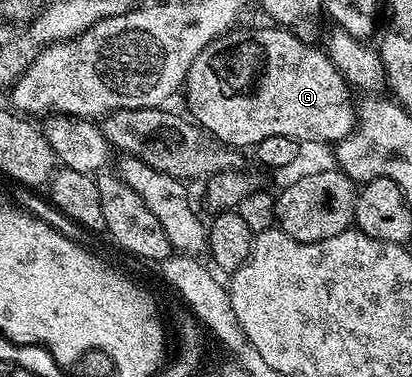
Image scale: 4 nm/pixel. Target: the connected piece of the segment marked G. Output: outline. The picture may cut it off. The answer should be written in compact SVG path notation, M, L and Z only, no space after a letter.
M266 25L267 27L243 27L240 31L238 29L230 29L225 31L223 35L219 35L211 43L201 49L201 53L197 54L196 60L193 61L192 67L188 71L185 82L185 91L187 89L187 107L191 110L190 118L208 136L214 137L218 142L236 149L254 148L255 144L265 141L265 137L285 136L293 137L300 141L312 139L315 143L328 143L334 145L349 134L355 127L357 118L357 107L353 102L351 103L352 88L344 81L342 73L338 71L335 66L331 64L327 57L326 50L315 48L315 45L310 45L302 39L292 34L291 31L286 30L278 25Z

